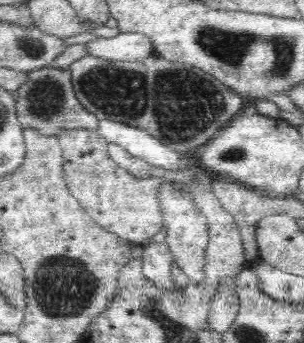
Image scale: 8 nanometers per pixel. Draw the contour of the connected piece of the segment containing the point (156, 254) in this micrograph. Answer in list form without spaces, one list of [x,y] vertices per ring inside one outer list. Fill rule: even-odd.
[[[146,242],[146,246],[143,246],[141,261],[142,272],[146,278],[166,292],[175,290],[174,281],[170,274],[170,268],[174,266],[175,258],[165,242],[150,244]]]

